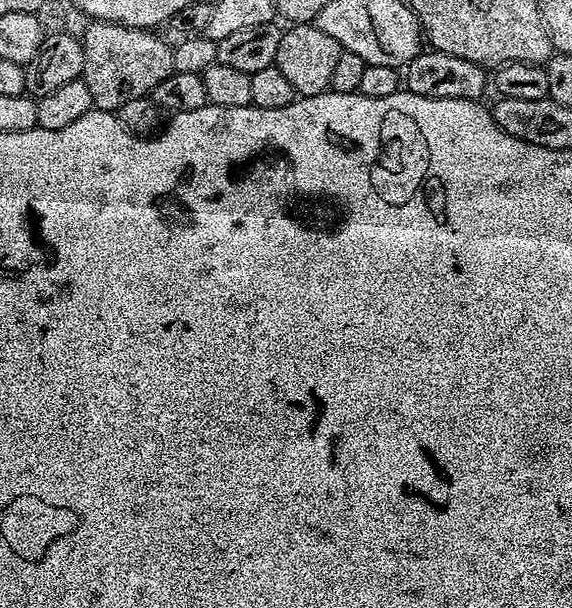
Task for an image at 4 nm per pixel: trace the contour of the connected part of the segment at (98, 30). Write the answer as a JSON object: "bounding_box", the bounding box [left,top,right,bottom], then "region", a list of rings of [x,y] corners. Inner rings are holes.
{"bounding_box":[81,21,173,111],"region":[[[93,21],[83,32],[83,71],[81,76],[98,109],[115,111],[131,99],[148,97],[173,71],[173,45],[152,29],[136,29],[110,21]]]}

